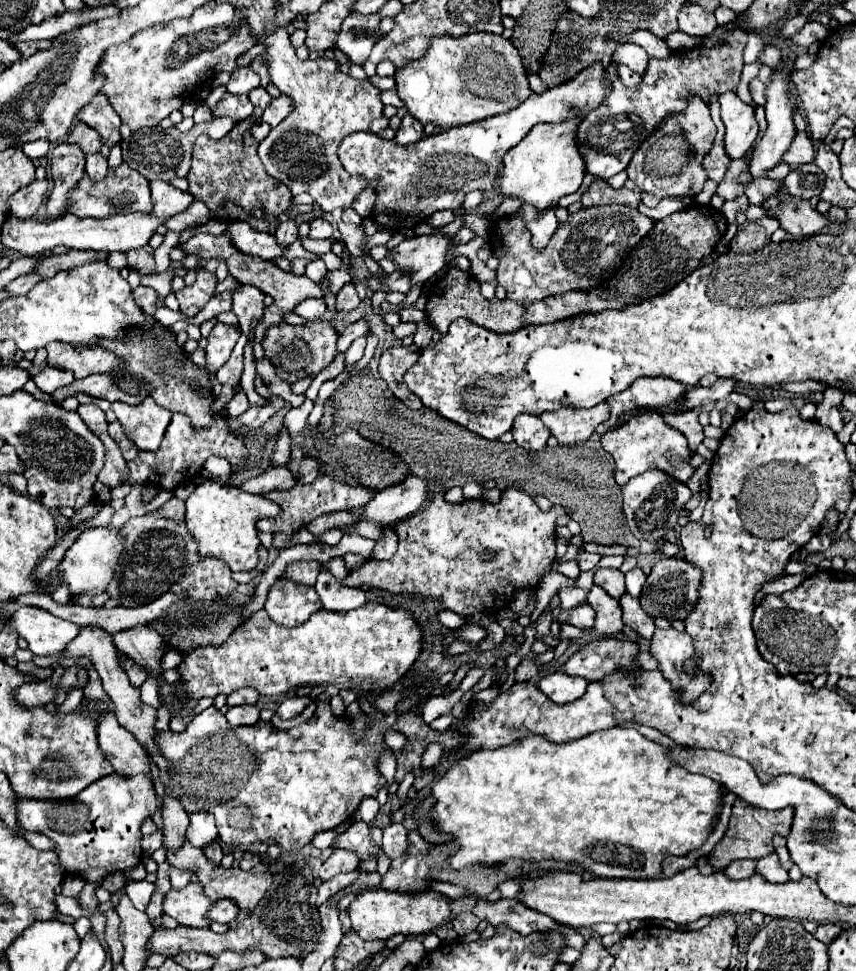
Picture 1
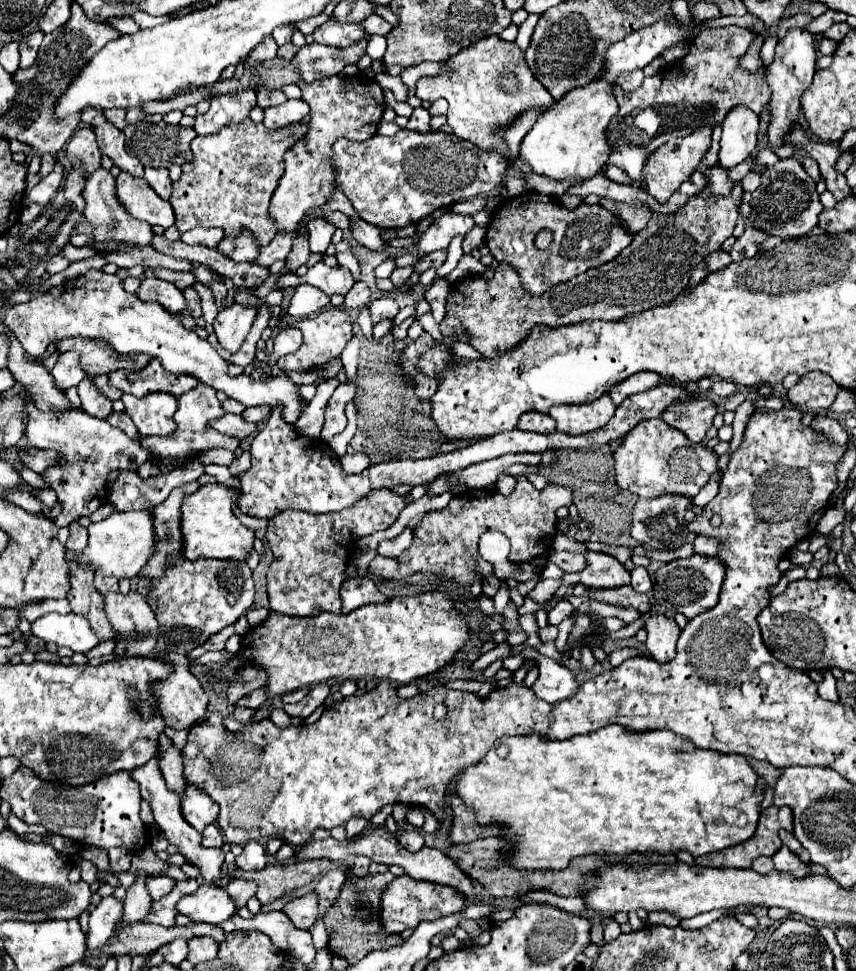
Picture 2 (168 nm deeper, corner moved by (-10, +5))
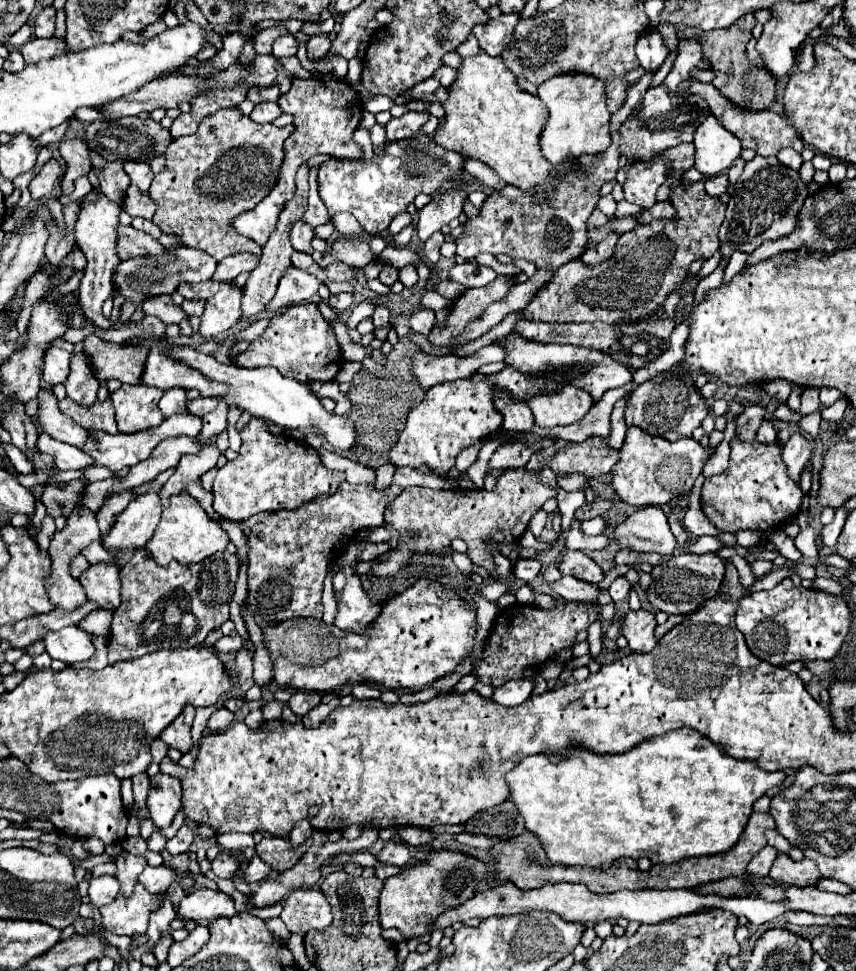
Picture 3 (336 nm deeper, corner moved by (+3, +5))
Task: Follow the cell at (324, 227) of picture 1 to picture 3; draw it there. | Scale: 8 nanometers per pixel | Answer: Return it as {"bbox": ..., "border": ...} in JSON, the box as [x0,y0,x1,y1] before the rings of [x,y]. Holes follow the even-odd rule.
{"bbox":[290,221,314,255],"border":[[[304,221],[294,223],[294,227],[292,227],[292,231],[290,231],[290,243],[292,243],[292,247],[294,247],[296,251],[312,255],[312,251],[314,251],[314,249],[310,247],[312,237],[314,237],[314,229],[312,229],[310,225],[306,225]]]}

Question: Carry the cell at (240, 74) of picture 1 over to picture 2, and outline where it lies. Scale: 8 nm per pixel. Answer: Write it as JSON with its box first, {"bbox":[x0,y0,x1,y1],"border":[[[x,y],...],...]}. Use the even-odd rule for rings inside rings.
{"bbox":[245,37,277,69],"border":[[[267,37],[267,41],[261,41],[247,57],[247,63],[245,69],[253,69],[257,63],[263,63],[263,61],[271,61],[277,57],[277,43],[273,41],[273,37]]]}

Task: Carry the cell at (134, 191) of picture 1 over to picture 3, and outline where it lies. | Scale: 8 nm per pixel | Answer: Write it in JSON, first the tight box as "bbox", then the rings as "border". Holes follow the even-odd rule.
{"bbox":[124,185,156,219],"border":[[[130,185],[128,193],[124,197],[124,211],[130,213],[132,217],[152,219],[152,215],[156,213],[156,203],[148,193],[140,191],[136,185]]]}

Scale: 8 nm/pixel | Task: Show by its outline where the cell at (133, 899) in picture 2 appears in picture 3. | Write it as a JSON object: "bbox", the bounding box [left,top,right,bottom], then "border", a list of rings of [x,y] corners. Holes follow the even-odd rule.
{"bbox":[116,851,146,893],"border":[[[122,851],[116,859],[116,867],[118,867],[116,877],[120,881],[120,891],[130,893],[130,889],[134,887],[134,881],[142,873],[142,869],[146,867],[146,859],[140,855],[132,855],[128,851]]]}

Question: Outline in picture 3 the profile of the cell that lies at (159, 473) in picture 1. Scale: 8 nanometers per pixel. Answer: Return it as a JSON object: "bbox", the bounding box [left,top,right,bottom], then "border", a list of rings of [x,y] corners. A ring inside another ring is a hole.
{"bbox":[160,389,186,415],"border":[[[168,389],[164,391],[160,399],[160,411],[164,415],[174,415],[174,413],[186,413],[186,393],[182,389]]]}

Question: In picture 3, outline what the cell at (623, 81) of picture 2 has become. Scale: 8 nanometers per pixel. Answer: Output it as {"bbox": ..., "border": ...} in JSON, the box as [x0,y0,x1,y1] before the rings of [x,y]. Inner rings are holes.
{"bbox":[608,67,646,113],"border":[[[642,67],[626,73],[626,77],[618,77],[618,79],[612,79],[608,83],[608,111],[610,113],[616,113],[624,103],[626,103],[626,91],[628,87],[632,87],[646,71]]]}

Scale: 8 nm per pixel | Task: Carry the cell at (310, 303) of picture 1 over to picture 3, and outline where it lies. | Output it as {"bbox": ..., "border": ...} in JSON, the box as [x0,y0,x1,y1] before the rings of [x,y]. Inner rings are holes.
{"bbox":[266,267,320,311],"border":[[[288,267],[286,273],[280,277],[278,289],[274,299],[266,305],[266,311],[282,311],[290,305],[306,303],[314,293],[318,293],[320,281],[314,275],[308,275],[302,269]]]}

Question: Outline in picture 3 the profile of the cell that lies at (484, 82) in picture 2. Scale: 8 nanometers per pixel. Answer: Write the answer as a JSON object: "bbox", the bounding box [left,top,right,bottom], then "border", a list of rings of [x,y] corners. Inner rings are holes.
{"bbox":[434,51,580,201],"border":[[[478,51],[474,57],[464,59],[448,91],[448,99],[444,101],[444,127],[434,135],[434,141],[444,149],[466,153],[488,165],[504,183],[530,193],[536,201],[546,197],[552,177],[560,177],[580,165],[578,159],[566,159],[560,165],[546,161],[540,151],[540,133],[546,125],[548,109],[538,97],[518,89],[502,57],[490,57]]]}

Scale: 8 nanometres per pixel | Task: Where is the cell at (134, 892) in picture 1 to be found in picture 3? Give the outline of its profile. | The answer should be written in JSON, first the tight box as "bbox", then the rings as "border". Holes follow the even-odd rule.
{"bbox":[138,863,176,893],"border":[[[166,863],[158,867],[146,867],[138,877],[138,881],[146,887],[148,893],[166,893],[176,879],[176,871]]]}

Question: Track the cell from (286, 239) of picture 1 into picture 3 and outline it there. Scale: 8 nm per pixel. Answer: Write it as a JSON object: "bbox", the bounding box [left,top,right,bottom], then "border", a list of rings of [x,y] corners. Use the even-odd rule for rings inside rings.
{"bbox":[212,253,258,281],"border":[[[240,253],[240,255],[228,257],[226,261],[218,263],[218,267],[216,267],[214,275],[212,275],[212,281],[232,281],[240,273],[254,269],[254,265],[258,265],[258,257],[248,255],[248,253]]]}

